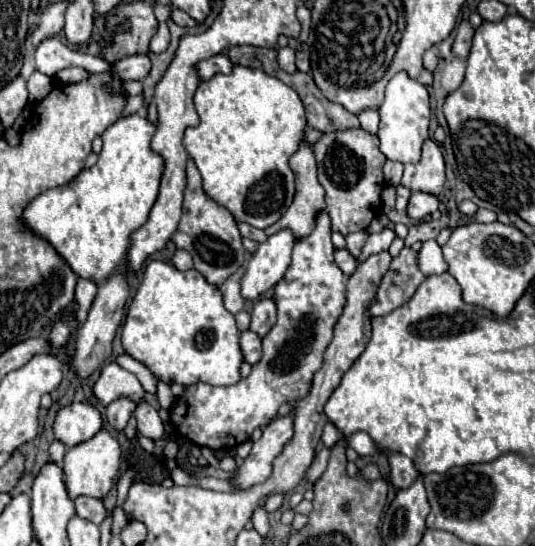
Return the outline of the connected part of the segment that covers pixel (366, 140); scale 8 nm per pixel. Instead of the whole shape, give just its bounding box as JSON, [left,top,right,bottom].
[315,127,387,235]

